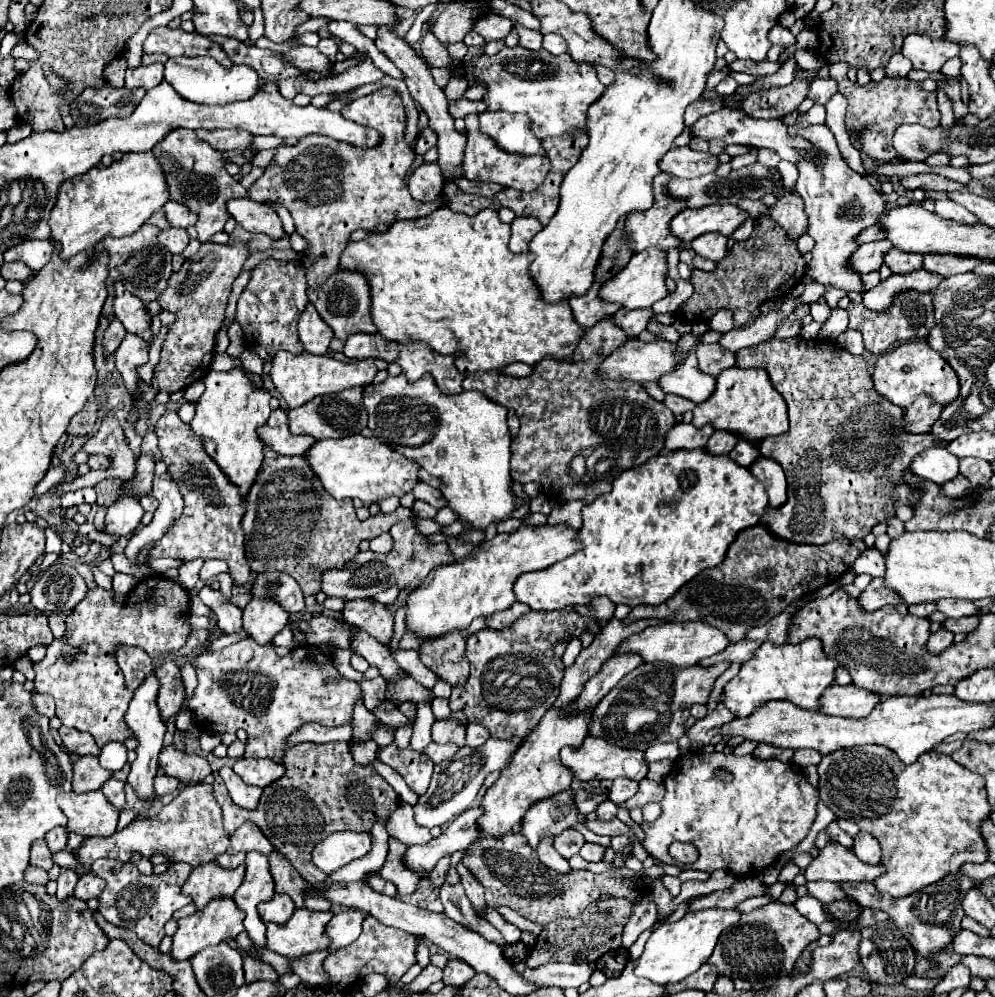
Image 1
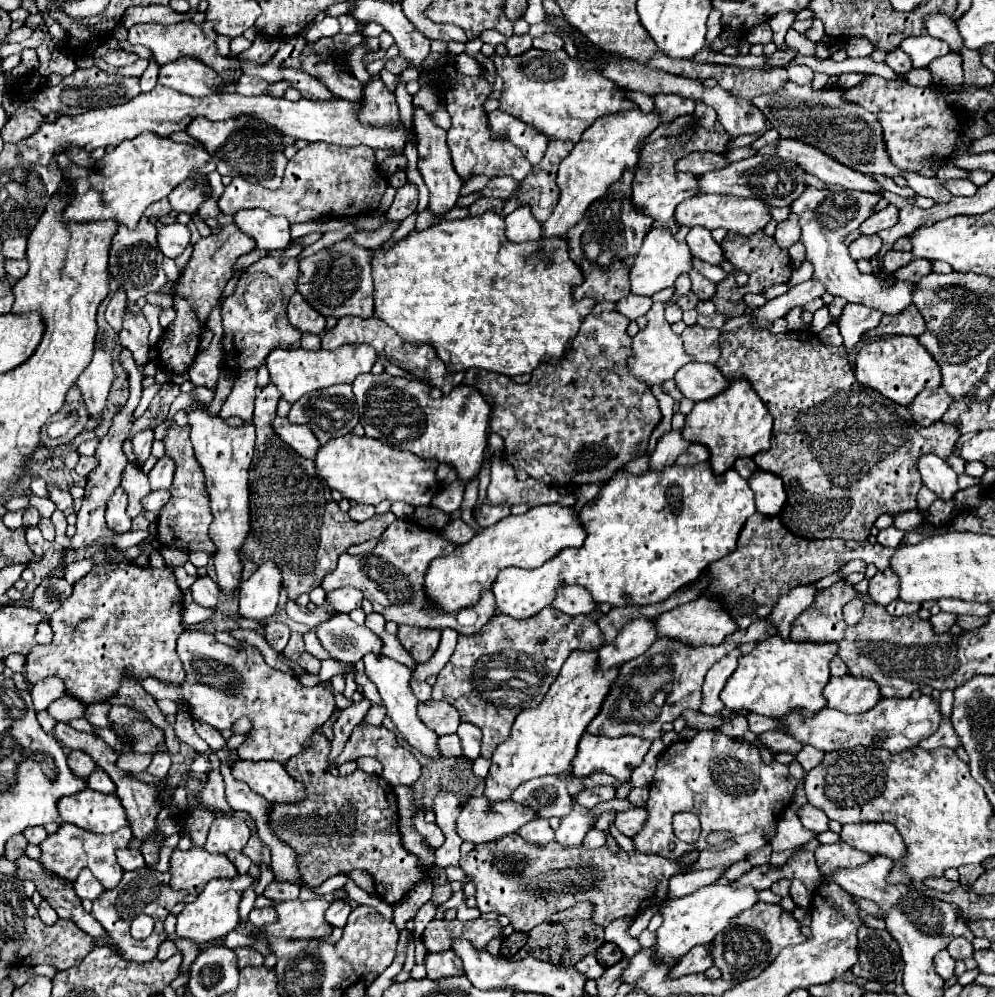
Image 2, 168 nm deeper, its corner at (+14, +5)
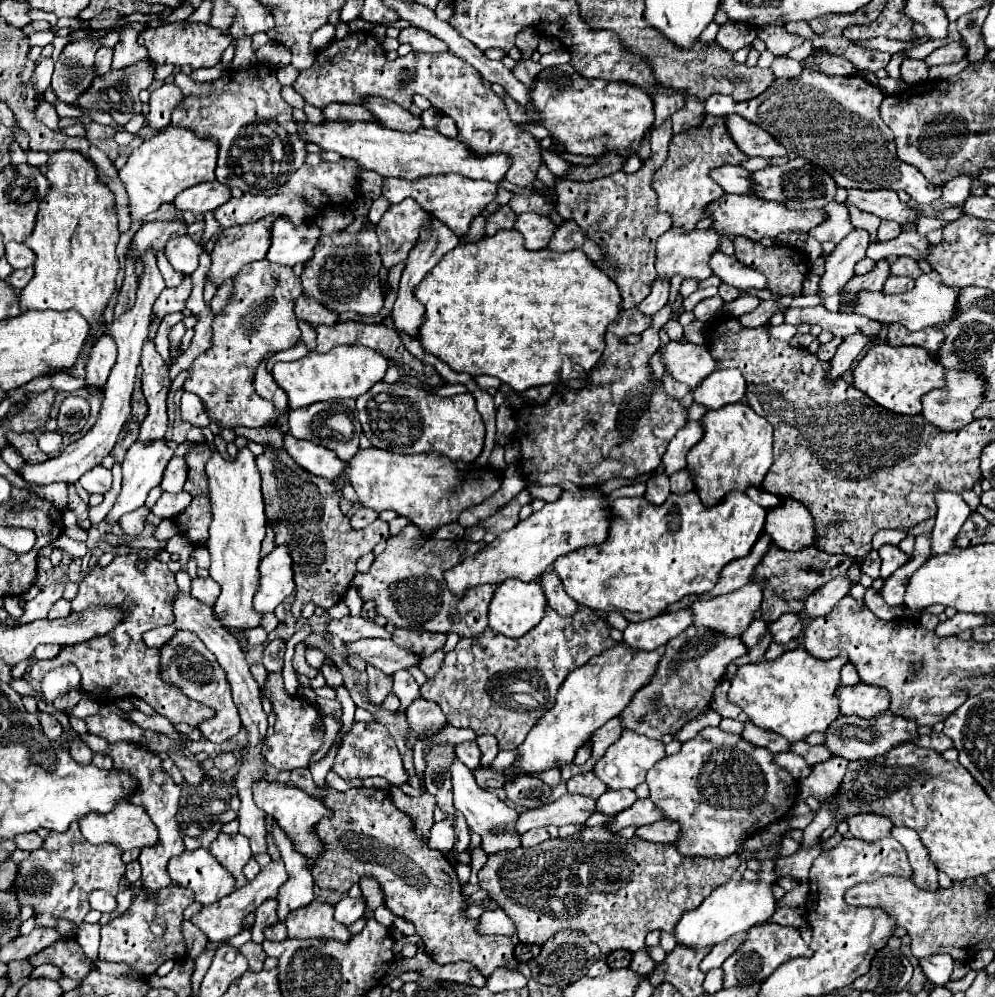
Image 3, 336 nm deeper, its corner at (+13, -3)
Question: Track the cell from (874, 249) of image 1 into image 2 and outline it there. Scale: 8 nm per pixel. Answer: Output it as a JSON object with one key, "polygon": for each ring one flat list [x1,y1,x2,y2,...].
{"polygon":[[860,236,858,240,854,240,850,244,850,256,854,260,860,260,860,258,872,258,882,246,882,240,880,236]]}

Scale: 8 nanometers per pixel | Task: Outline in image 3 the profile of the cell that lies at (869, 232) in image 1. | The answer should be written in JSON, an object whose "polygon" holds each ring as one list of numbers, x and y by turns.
{"polygon":[[883,220,879,230,877,230,877,240,881,242,887,242,891,238,897,238,901,234,901,226,899,222,891,222,891,220]]}

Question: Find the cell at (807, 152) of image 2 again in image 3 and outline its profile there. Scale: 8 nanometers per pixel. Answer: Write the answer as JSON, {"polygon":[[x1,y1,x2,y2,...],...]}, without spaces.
{"polygon":[[847,190,847,202,859,210,871,212,881,220,895,220,899,224,917,222,917,214,899,200,893,190]]}

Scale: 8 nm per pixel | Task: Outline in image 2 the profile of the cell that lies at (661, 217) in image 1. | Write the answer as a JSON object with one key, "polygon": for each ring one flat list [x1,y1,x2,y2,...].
{"polygon":[[716,120,712,130,702,128,700,124,690,126,688,130,684,130,678,136,672,138,660,138,652,144,646,144,642,154,640,154,640,168,636,172,636,178,632,182,632,202,634,206,638,206,644,214,650,214,656,222,654,226,658,228,666,228,672,234,676,234,680,230,676,218,674,218,674,210,676,206,686,200,696,196,698,190,698,176,690,174,690,172,676,172,676,162,680,158,684,158,690,152,714,152,714,154,726,154,728,152,728,144,730,144,730,136,726,134,726,130,722,130,722,124]]}

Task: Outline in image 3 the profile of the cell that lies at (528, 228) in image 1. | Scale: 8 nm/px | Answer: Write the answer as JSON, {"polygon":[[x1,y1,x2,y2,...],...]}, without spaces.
{"polygon":[[519,214,515,220,515,230,521,232,521,236,525,238,525,248,527,250,539,250,545,248,551,234,553,234,555,224,541,214]]}

